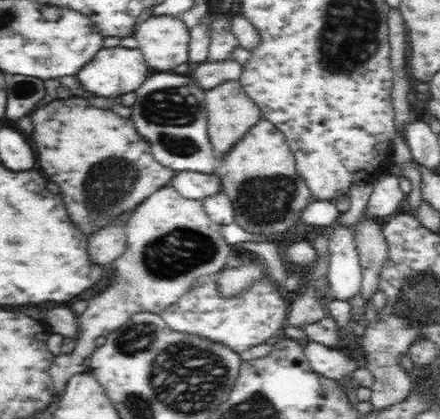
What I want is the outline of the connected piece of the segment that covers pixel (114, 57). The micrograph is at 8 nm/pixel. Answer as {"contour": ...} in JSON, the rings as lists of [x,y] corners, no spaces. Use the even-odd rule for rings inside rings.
{"contour":[[[116,46],[110,48],[101,48],[93,57],[91,63],[87,63],[79,73],[77,73],[77,81],[81,83],[87,95],[95,95],[95,97],[119,97],[125,93],[135,91],[137,87],[141,87],[147,79],[149,66],[145,61],[144,55],[139,48],[125,48]]]}

